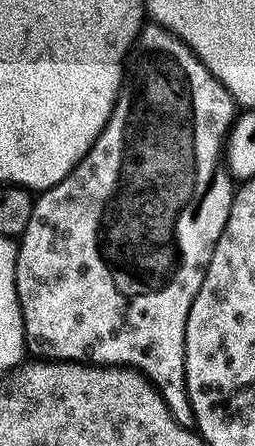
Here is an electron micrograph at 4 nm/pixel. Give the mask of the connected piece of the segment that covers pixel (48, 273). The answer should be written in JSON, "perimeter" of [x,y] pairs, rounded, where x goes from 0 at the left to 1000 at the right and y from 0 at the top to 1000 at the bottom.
{"perimeter":[[[616,52],[561,54],[557,65],[541,72],[541,83],[510,103],[510,117],[494,121],[494,143],[478,168],[478,202],[463,209],[463,220],[447,233],[447,247],[431,253],[424,276],[400,289],[400,300],[369,316],[369,327],[322,350],[306,372],[275,386],[251,401],[235,401],[235,410],[208,415],[200,424],[161,426],[133,442],[133,462],[125,464],[125,491],[110,491],[110,509],[86,520],[82,540],[71,549],[71,578],[63,581],[63,661],[78,679],[78,697],[86,700],[86,722],[94,724],[94,742],[102,744],[98,780],[118,783],[137,803],[176,805],[184,809],[314,809],[325,814],[365,814],[373,818],[471,818],[482,823],[533,823],[541,834],[604,861],[608,872],[635,883],[643,904],[675,922],[675,930],[698,942],[725,962],[761,962],[761,924],[745,910],[737,895],[737,877],[729,874],[729,726],[737,724],[737,697],[753,688],[753,670],[769,670],[769,652],[784,652],[784,635],[808,614],[816,590],[831,581],[831,563],[847,554],[847,545],[863,536],[863,527],[878,518],[878,500],[894,500],[894,473],[918,453],[918,435],[925,430],[922,408],[910,404],[898,386],[878,377],[878,318],[890,296],[925,260],[925,229],[918,217],[894,202],[875,195],[855,179],[816,159],[816,150],[800,150],[792,135],[753,117],[737,103],[706,90],[682,74],[663,74],[639,56]]]}

